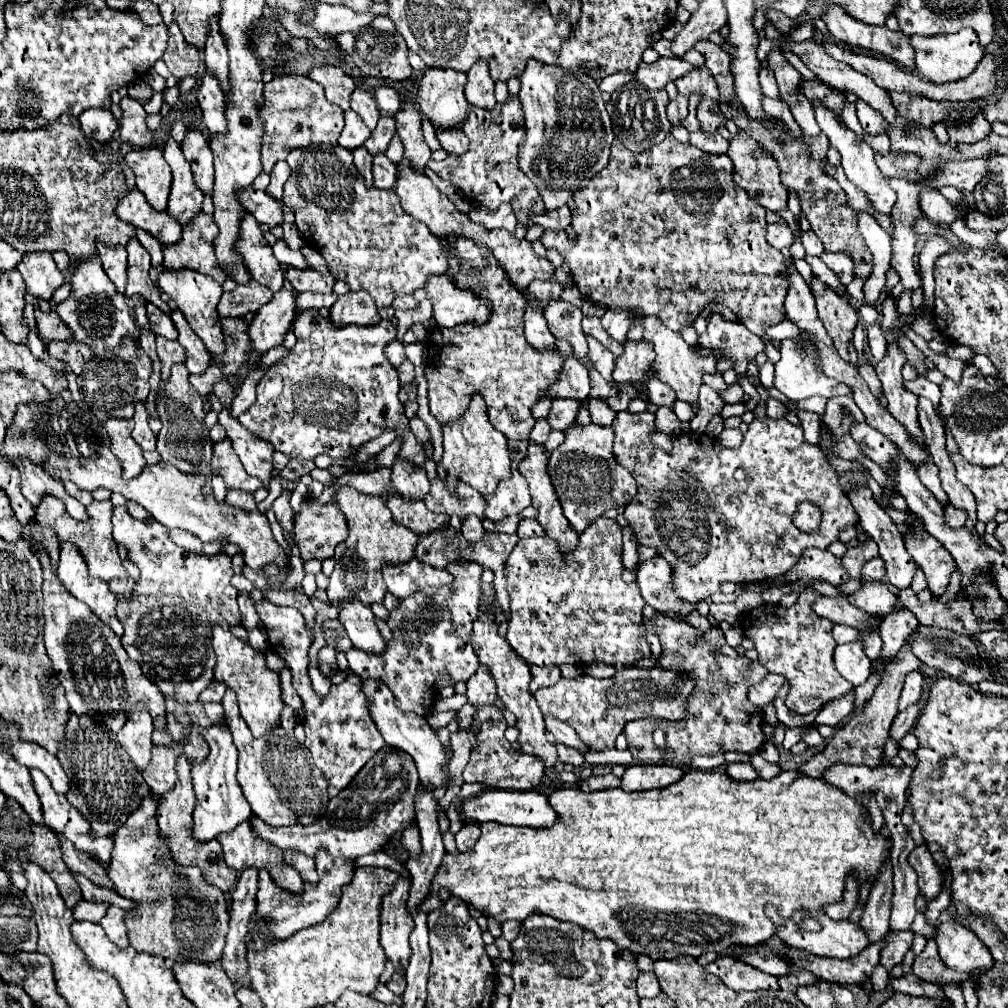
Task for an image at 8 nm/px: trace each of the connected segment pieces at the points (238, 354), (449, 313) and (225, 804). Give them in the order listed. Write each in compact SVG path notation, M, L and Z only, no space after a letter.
M220 318L222 330L226 334L226 352L222 356L214 356L212 362L224 364L224 376L234 374L240 364L246 362L250 340L246 334L246 324L238 318Z
M432 276L424 288L434 304L432 316L440 328L486 324L490 320L490 300L474 296L468 288L458 288L448 276Z
M212 726L202 730L204 740L210 744L210 756L192 768L192 782L196 790L196 808L194 808L194 838L198 842L210 842L224 832L232 832L242 820L250 816L250 804L242 794L242 788L236 780L236 764L238 764L238 750L232 744L230 730Z

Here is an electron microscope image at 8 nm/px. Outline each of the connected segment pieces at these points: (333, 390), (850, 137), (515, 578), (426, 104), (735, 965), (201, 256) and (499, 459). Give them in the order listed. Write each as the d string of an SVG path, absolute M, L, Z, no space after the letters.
M300 310L298 316L296 316L296 320L294 320L294 334L296 334L296 340L298 340L296 346L288 352L288 356L284 356L282 360L278 360L276 364L272 364L272 366L266 370L266 374L260 378L260 382L258 382L258 386L256 386L258 400L252 404L250 410L246 410L244 414L238 416L238 422L240 422L242 426L246 426L246 430L250 430L256 438L268 440L276 450L284 452L286 456L290 456L290 458L300 456L300 458L306 458L306 460L314 460L314 458L320 456L320 454L328 454L332 460L352 458L366 442L374 440L376 436L380 436L380 434L386 432L386 430L394 430L398 436L404 434L404 450L398 452L398 458L406 460L406 462L412 464L412 466L422 468L424 462L426 462L424 446L422 446L422 442L412 434L412 430L410 430L410 426L408 426L408 418L406 418L406 414L404 414L404 404L402 404L400 398L398 398L398 392L400 392L400 378L398 378L398 372L396 372L396 368L394 368L394 366L384 358L384 354L382 354L386 342L390 342L390 340L396 336L396 330L394 330L392 322L390 322L390 320L380 320L376 326L346 326L346 328L338 328L336 324L330 324L328 318L320 316L318 310Z
M814 104L814 112L816 112L816 120L818 120L818 126L822 128L822 132L828 136L830 144L836 146L836 150L840 152L840 166L844 168L844 174L846 178L856 184L868 198L868 202L872 204L872 208L876 208L880 214L890 214L894 204L896 204L896 192L886 184L882 172L878 170L876 166L876 160L874 160L874 152L868 144L864 144L862 136L854 134L852 130L840 126L840 122L834 118L834 114L830 110L826 110L824 106L820 104Z
M600 516L594 524L580 534L578 546L574 552L560 556L558 544L548 536L540 538L522 538L512 554L506 560L506 578L510 594L510 622L506 640L510 646L528 662L536 666L564 664L570 662L590 664L632 664L640 658L650 656L650 646L644 640L646 630L642 626L642 606L646 604L640 596L636 582L622 582L622 530L616 520Z
M428 68L418 82L418 108L436 128L456 128L468 116L464 98L466 74Z
M718 956L714 962L706 966L706 972L720 976L720 980L736 990L760 990L760 988L778 988L778 978L766 972L758 972L758 968L750 968L732 956Z
M198 214L184 226L182 240L178 244L164 246L164 266L168 270L196 270L212 276L218 284L224 284L226 274L222 272L212 246L216 234L218 226L214 224L214 218L208 214Z
M474 396L464 416L452 424L446 424L442 430L444 430L444 456L442 462L438 464L438 476L448 486L448 490L452 492L458 486L456 482L464 482L476 488L482 496L494 494L498 482L510 476L512 460L508 438L502 432L494 430L494 426L490 424L482 396Z

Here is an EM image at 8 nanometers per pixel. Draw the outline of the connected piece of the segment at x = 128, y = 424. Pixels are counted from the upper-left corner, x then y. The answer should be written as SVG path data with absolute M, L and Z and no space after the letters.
M108 420L104 424L108 436L110 436L110 450L112 454L122 462L122 476L126 480L136 478L144 466L146 460L142 456L142 448L134 442L134 438L130 436L134 422L132 420Z

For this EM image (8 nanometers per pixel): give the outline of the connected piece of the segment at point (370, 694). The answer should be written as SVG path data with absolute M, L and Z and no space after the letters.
M362 678L362 692L366 692L366 698L370 700L370 716L372 716L374 724L378 726L380 734L384 736L386 744L400 748L412 756L412 760L416 762L418 774L420 774L420 782L432 784L434 788L440 788L440 786L448 788L450 786L448 752L446 752L446 746L440 742L438 734L434 732L434 728L428 724L426 716L418 716L414 712L402 712L396 706L394 692L390 692L390 688L388 688L388 684L384 684L384 680Z

